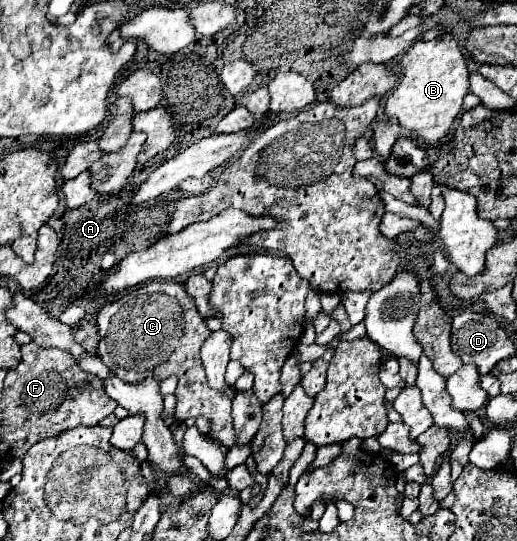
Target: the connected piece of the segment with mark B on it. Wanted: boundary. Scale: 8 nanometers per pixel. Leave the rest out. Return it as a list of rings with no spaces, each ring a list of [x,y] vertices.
[[[446,32],[430,42],[418,40],[400,58],[400,84],[386,100],[386,116],[400,120],[400,126],[414,130],[422,140],[434,144],[444,138],[462,110],[462,100],[470,90],[468,66],[456,38]]]

